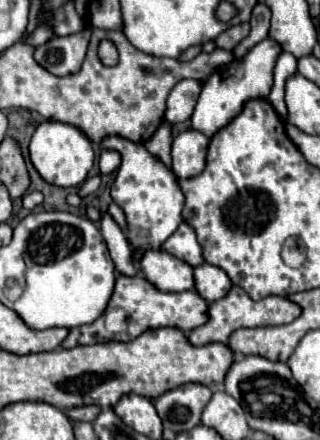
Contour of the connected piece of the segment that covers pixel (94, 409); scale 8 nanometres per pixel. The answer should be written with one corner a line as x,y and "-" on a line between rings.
85,405
85,407
75,407
67,415
73,421
93,421
99,415
101,407
99,405

